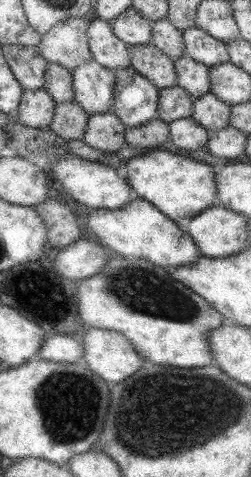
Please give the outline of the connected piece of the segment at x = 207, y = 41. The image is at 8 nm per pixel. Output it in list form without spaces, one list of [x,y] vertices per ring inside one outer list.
[[[195,26],[184,29],[182,39],[185,55],[208,68],[229,59],[224,42],[216,40]]]

